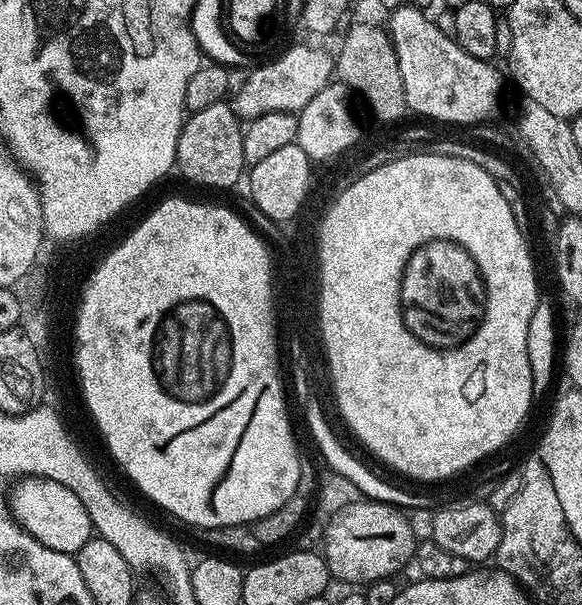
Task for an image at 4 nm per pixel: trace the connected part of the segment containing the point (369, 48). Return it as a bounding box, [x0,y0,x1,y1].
[336,22,408,122]

